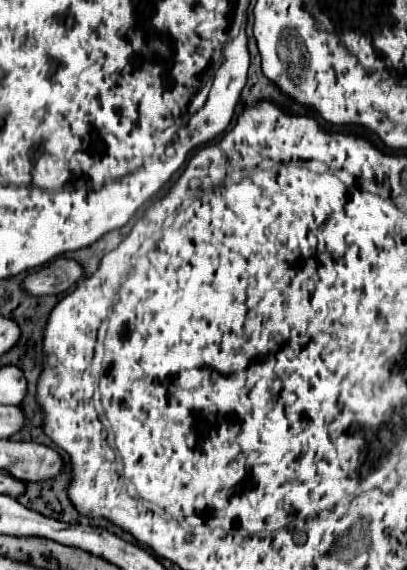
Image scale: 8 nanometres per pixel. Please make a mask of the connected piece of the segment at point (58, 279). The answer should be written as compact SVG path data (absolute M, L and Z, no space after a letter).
M55 259L47 267L23 279L23 291L31 295L57 295L83 279L83 269L73 259Z

